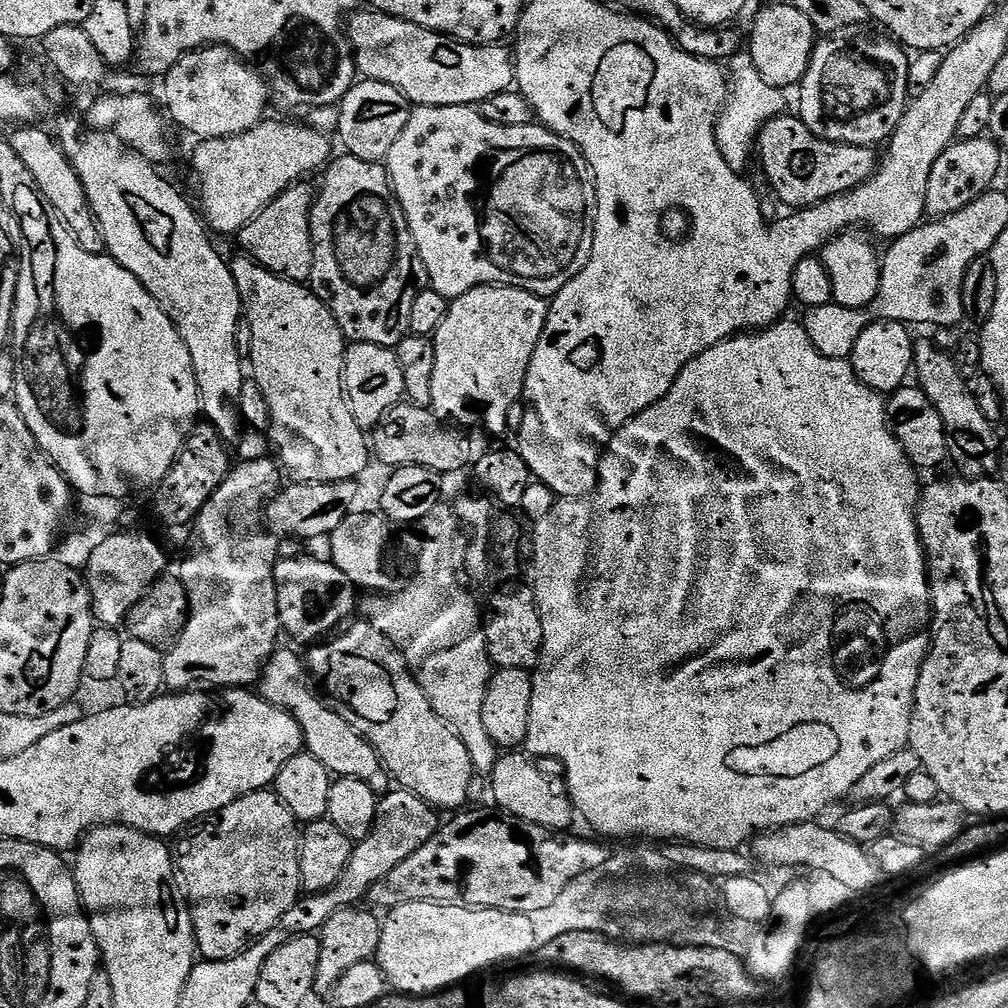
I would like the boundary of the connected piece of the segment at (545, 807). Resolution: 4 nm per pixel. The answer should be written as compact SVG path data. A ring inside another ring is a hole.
M512 750L497 759L494 770L490 773L492 780L492 796L496 799L495 807L501 813L516 816L531 824L543 828L564 830L574 817L572 800L568 797L567 783L559 775L547 776L540 772L535 759ZM500 807L500 808L499 808Z

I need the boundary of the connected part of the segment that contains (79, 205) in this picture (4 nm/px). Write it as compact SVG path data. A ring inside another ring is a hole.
M20 126L11 133L10 139L14 151L18 153L18 158L22 158L22 163L30 169L38 190L46 198L46 202L54 206L54 210L72 232L72 237L76 239L78 246L82 246L82 250L90 254L99 256L105 251L104 236L100 232L100 227L96 225L95 214L88 205L86 190L82 186L80 175L72 169L72 163L54 136L51 136L46 129L36 127L40 126Z

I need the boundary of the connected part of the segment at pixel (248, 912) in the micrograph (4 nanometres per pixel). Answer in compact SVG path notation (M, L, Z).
M272 790L246 794L230 802L230 806L183 829L182 835L175 841L177 844L174 844L174 863L179 879L184 879L184 888L188 891L186 903L196 931L196 951L203 959L234 958L252 941L260 939L271 928L277 927L286 910L290 910L290 906L294 906L300 899L301 835L301 825L290 806L286 806L286 802L282 802L282 798Z

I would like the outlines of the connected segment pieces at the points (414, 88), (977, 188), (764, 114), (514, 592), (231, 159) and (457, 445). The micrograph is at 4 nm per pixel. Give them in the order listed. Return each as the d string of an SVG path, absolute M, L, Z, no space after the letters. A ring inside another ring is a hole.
M357 10L347 17L346 35L356 61L356 71L365 80L381 80L386 86L394 86L407 98L409 105L425 108L445 108L455 104L479 106L484 100L499 92L507 92L516 78L514 56L500 44L461 44L442 32L431 32L409 20L375 10Z
M987 135L969 140L957 139L938 156L937 162L931 167L929 181L926 184L925 213L931 219L954 215L979 196L986 195L1001 161L1000 147Z
M747 54L733 56L730 68L732 73L728 102L724 105L719 120L716 121L716 141L722 150L722 158L726 158L726 162L735 172L743 173L748 159L753 159L756 136L760 133L760 129L774 117L785 115L785 93L781 89L770 86L770 82L766 82L766 78L758 74L751 56Z
M508 584L488 600L488 613L483 613L484 640L488 643L486 656L496 668L535 669L544 650L542 622L536 605L536 589L524 584Z
M268 123L237 136L201 140L195 145L192 172L200 191L198 212L213 233L235 237L291 184L303 181L311 172L319 173L333 159L331 139L325 133L304 124Z
M401 402L390 409L380 420L380 423L371 429L370 448L374 453L375 459L389 464L392 469L405 468L406 466L426 466L426 470L434 470L441 474L460 472L467 466L468 459L470 459L469 464L473 459L472 448L458 433L451 432L447 426L449 427L435 411L423 408L417 404Z

